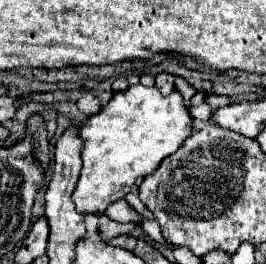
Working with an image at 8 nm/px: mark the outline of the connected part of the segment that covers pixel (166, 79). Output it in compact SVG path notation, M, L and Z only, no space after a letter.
M159 73L159 75L155 77L155 85L163 91L163 95L171 93L171 89L173 89L173 81L175 81L175 77L173 77L171 73Z

